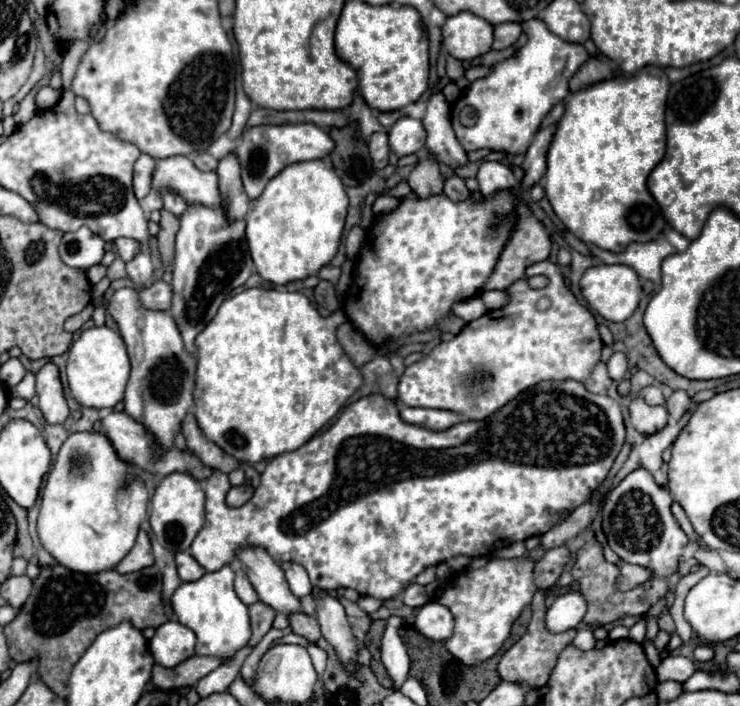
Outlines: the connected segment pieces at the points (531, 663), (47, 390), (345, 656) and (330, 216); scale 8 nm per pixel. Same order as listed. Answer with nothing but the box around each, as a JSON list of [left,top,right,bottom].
[[499,590,577,688],[37,362,69,424],[313,590,357,668],[245,160,349,286]]

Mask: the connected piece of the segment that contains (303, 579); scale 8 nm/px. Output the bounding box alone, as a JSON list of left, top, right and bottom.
[281,564,313,596]

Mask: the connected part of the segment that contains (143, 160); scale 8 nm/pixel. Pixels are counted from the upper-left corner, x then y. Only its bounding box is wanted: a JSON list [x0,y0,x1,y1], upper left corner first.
[133,154,155,200]

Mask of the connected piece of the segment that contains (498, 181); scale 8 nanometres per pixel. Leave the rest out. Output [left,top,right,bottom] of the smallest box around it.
[477,162,517,196]

